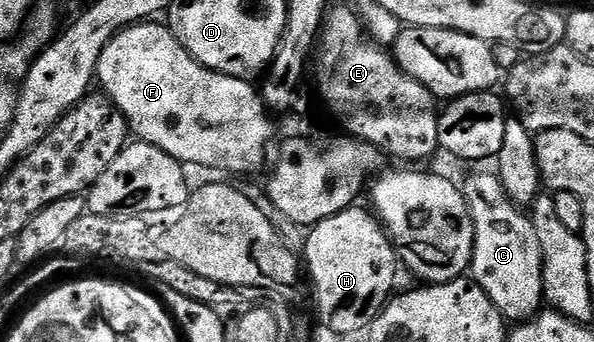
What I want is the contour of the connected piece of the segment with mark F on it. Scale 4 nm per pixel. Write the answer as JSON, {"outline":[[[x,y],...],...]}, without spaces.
{"outline":[[[141,23],[138,25],[129,25],[128,28],[120,30],[120,34],[113,39],[109,45],[104,48],[100,56],[100,62],[96,65],[96,75],[98,85],[101,90],[114,102],[117,109],[122,111],[122,115],[128,120],[131,132],[136,133],[141,142],[146,145],[153,145],[162,151],[166,151],[166,155],[170,155],[175,161],[183,163],[185,166],[201,165],[204,169],[225,169],[228,173],[252,173],[264,161],[264,152],[268,149],[268,144],[272,141],[276,129],[272,126],[273,114],[264,104],[264,98],[261,90],[256,89],[251,80],[242,77],[228,77],[225,73],[215,73],[214,70],[206,68],[199,61],[189,55],[184,49],[184,45],[176,38],[175,33],[167,24],[156,25],[160,23]]]}

